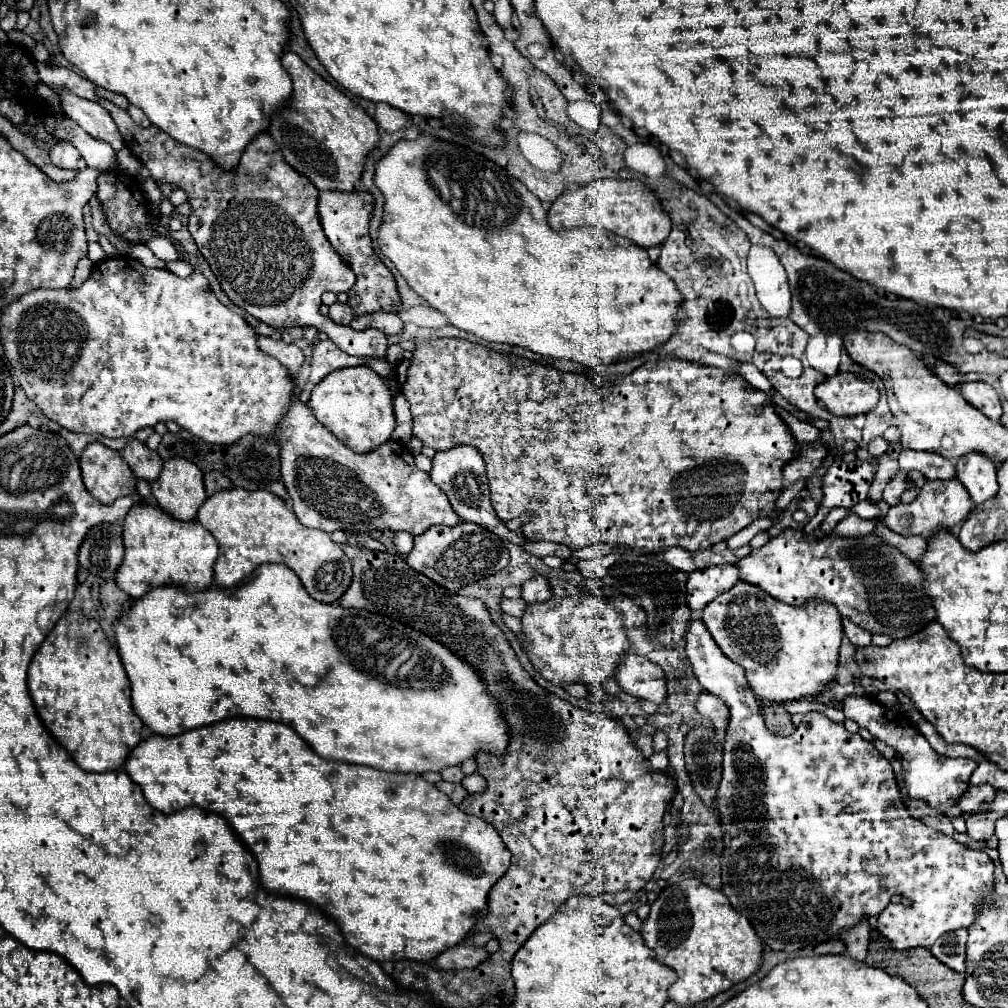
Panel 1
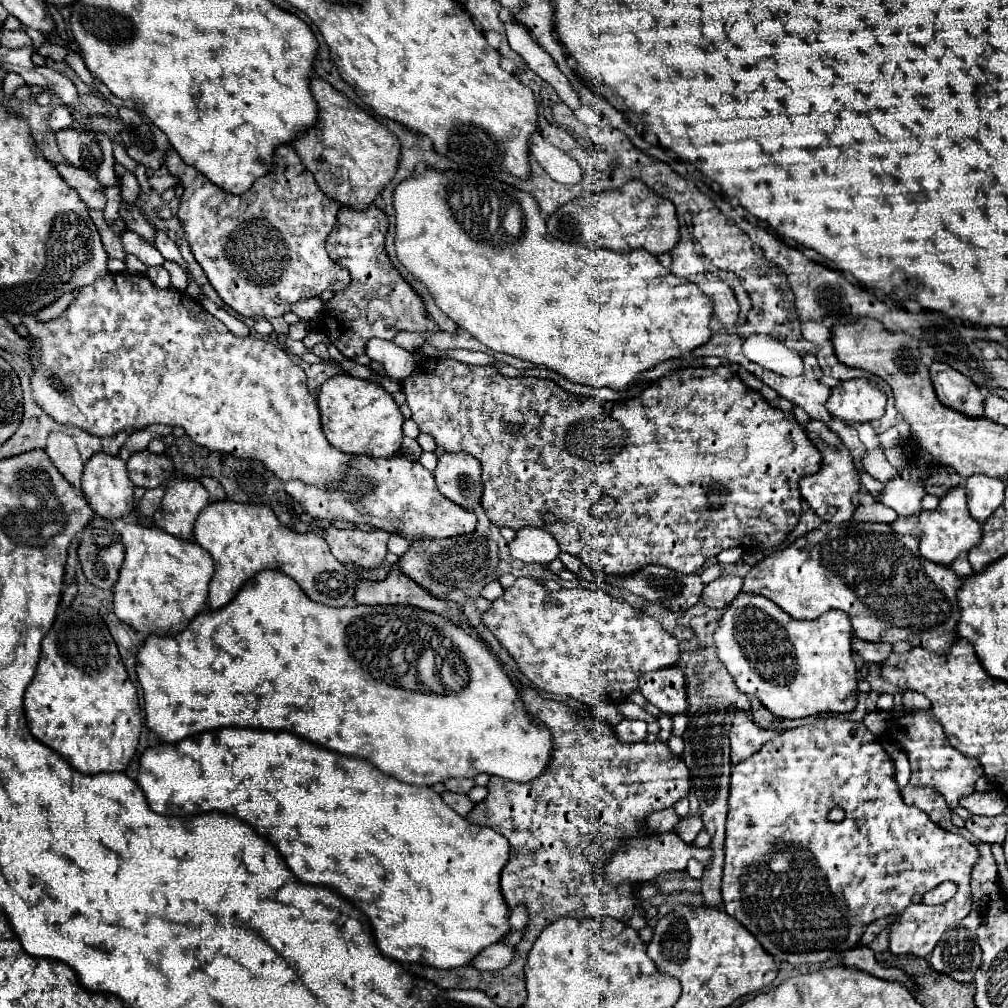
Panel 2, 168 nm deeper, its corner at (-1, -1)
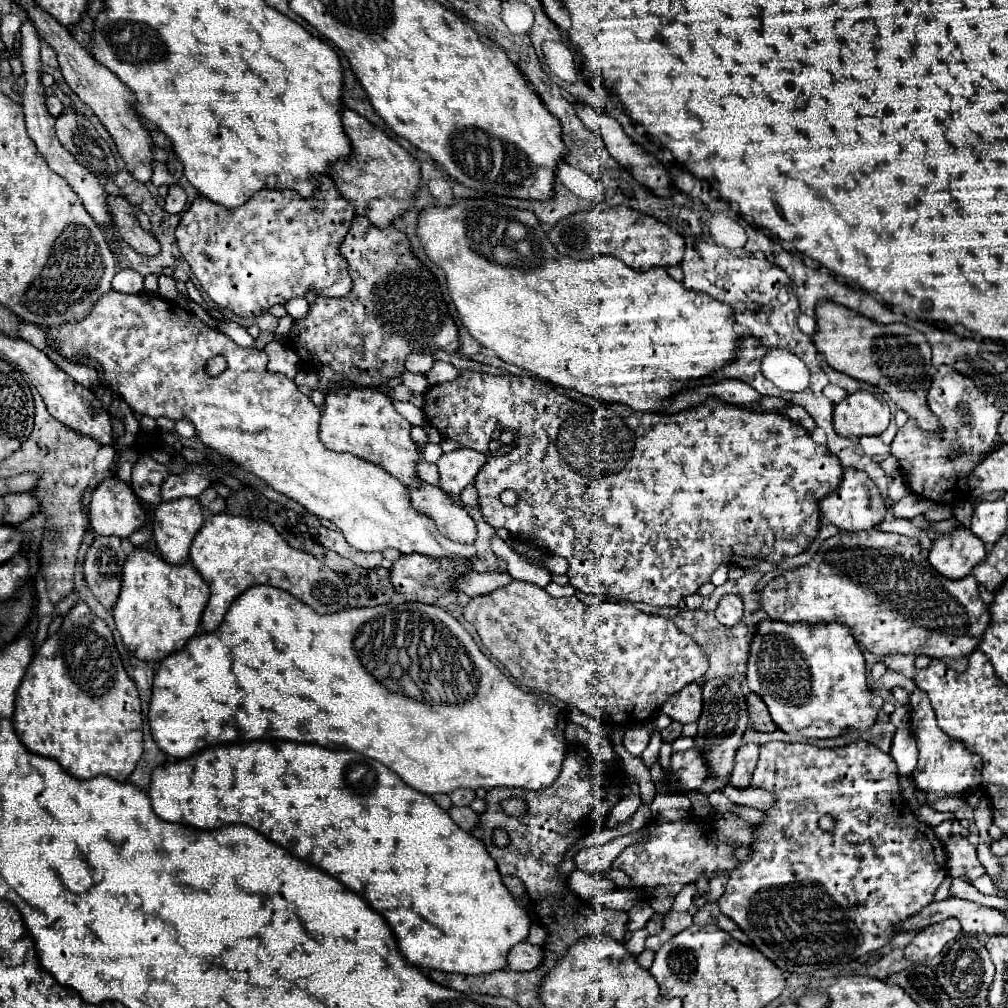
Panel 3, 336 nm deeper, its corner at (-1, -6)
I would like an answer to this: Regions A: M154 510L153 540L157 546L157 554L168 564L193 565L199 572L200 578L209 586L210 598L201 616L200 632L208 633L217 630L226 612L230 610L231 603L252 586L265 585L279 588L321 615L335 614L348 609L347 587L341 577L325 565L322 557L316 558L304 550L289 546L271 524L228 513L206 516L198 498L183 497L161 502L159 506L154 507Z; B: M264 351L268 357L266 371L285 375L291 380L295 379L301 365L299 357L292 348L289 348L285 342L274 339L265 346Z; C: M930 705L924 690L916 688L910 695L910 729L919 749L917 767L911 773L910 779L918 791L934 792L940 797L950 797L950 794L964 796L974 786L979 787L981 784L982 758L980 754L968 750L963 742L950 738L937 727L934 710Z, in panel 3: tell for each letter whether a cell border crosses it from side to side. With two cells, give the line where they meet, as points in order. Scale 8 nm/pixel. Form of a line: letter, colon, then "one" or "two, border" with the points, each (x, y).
A: two, border (205, 515), (201, 527), (191, 541), (188, 556), (189, 563)
B: one
C: one

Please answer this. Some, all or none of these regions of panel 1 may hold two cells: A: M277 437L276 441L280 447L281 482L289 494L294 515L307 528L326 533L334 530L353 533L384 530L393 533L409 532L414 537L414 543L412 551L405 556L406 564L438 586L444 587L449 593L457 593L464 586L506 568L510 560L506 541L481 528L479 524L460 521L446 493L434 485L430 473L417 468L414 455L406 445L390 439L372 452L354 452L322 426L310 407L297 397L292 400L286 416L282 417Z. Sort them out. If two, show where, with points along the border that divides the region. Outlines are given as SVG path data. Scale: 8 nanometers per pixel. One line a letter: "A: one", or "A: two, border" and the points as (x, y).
A: two, border (461, 521), (450, 526), (442, 524), (431, 525), (414, 537)

